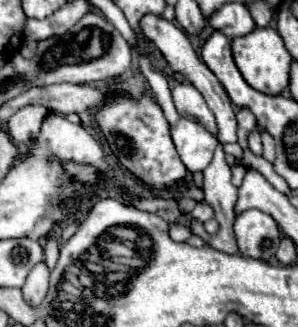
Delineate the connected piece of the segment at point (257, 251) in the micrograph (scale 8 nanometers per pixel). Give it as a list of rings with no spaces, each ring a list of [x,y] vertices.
[[[252,208],[238,214],[236,240],[242,256],[270,260],[280,244],[280,228],[270,214]]]

